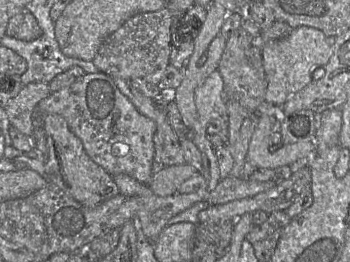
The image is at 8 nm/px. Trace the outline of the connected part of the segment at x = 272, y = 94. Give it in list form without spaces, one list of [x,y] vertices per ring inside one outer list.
[[[301,26],[294,28],[288,36],[263,45],[262,59],[267,78],[266,106],[282,106],[289,97],[311,83],[315,70],[324,67],[333,54],[333,38],[319,29]]]

